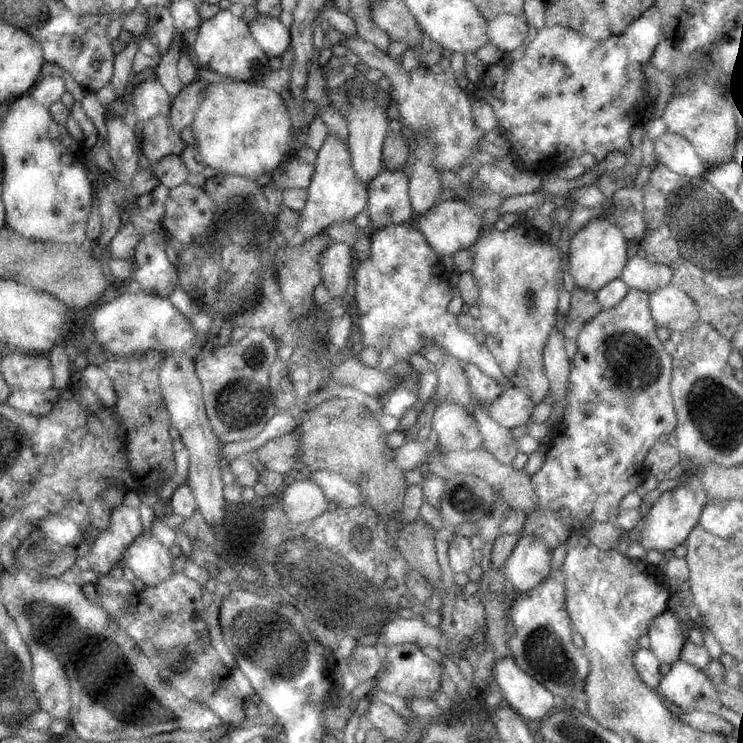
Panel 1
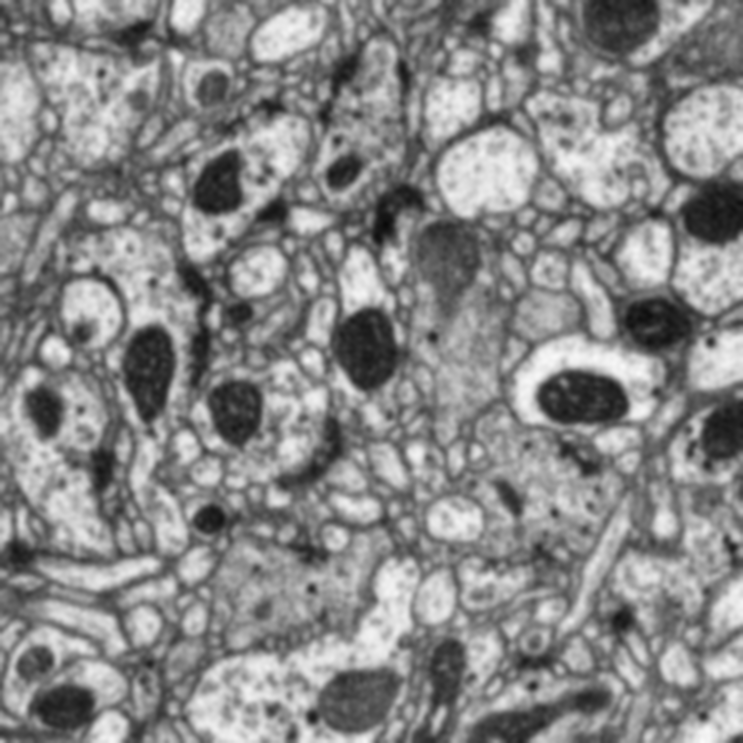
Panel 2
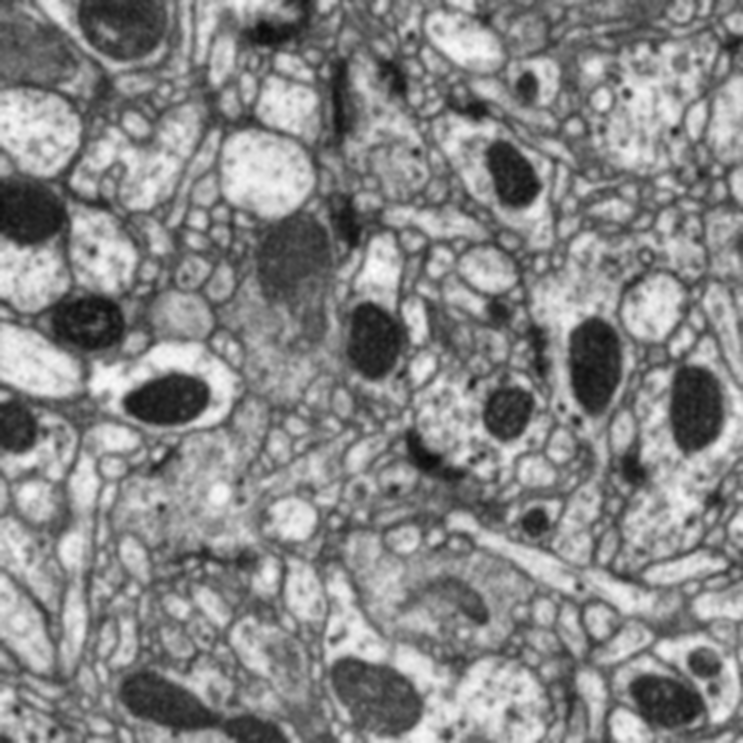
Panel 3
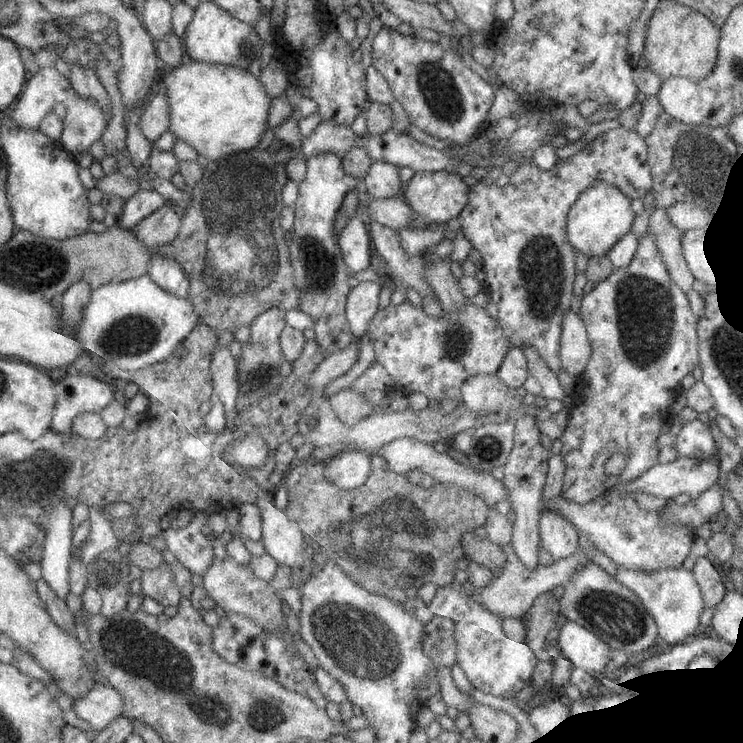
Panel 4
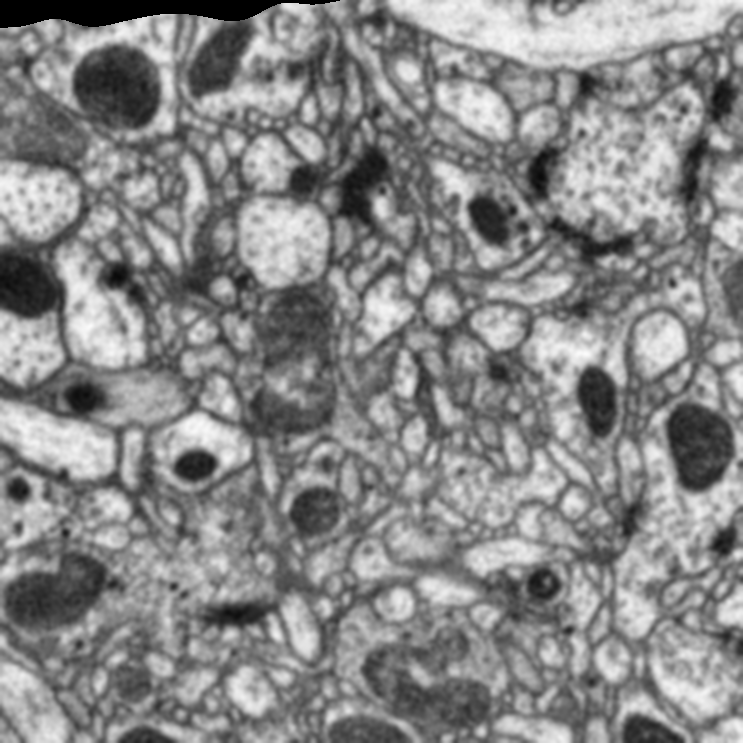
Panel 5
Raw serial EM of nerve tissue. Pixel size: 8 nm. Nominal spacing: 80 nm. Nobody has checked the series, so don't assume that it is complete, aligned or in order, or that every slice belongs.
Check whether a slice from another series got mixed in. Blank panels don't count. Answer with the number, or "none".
none

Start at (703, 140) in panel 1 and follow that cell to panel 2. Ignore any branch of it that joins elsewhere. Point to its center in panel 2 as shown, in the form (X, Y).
(2, 124)

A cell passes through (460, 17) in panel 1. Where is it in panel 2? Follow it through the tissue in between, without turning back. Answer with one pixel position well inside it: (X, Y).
(293, 29)

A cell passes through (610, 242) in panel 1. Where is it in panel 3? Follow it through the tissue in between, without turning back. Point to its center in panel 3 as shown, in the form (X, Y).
(650, 308)

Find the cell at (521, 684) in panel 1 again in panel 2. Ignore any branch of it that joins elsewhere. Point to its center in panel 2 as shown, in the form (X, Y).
(107, 732)

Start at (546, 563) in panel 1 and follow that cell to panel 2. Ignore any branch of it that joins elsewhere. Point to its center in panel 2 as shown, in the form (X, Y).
(143, 625)

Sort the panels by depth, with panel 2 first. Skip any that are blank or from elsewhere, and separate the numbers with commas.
2, 3, 4, 5, 1

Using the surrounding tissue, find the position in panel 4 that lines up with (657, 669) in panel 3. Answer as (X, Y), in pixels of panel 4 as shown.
(615, 588)

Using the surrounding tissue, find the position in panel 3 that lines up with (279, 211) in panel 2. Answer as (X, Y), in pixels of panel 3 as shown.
(463, 211)

